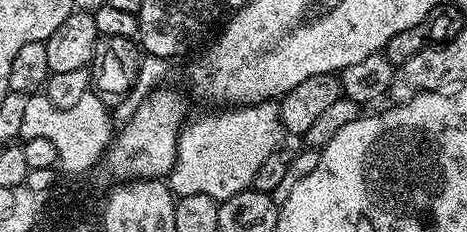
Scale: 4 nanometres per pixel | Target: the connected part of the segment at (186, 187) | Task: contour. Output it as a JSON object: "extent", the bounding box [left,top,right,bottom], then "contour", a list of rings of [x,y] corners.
{"extent":[169,100,285,199],"contour":[[[274,100],[258,101],[256,105],[241,105],[223,113],[207,113],[195,122],[184,124],[179,134],[179,146],[175,166],[169,174],[169,184],[179,197],[201,195],[204,188],[194,185],[195,180],[204,181],[205,192],[216,199],[226,199],[250,182],[257,167],[265,163],[277,143],[285,137],[279,122],[279,107]]]}

